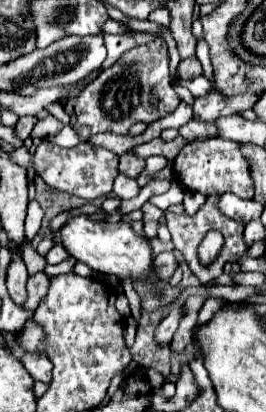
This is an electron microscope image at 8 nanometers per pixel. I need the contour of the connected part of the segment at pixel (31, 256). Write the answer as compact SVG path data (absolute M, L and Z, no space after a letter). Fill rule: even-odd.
M29 242L23 244L23 260L25 260L25 266L27 266L29 278L35 276L35 272L41 272L41 270L45 268L45 264L47 264L45 258L39 256L39 254L33 250L33 246L31 246Z

